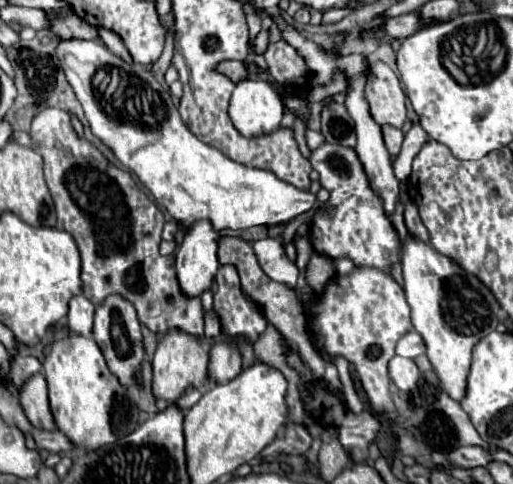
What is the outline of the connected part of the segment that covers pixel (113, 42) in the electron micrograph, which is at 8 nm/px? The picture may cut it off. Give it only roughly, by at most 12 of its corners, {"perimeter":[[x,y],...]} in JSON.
{"perimeter":[[98,28],[101,40],[113,54],[131,62],[127,48],[115,32]]}

